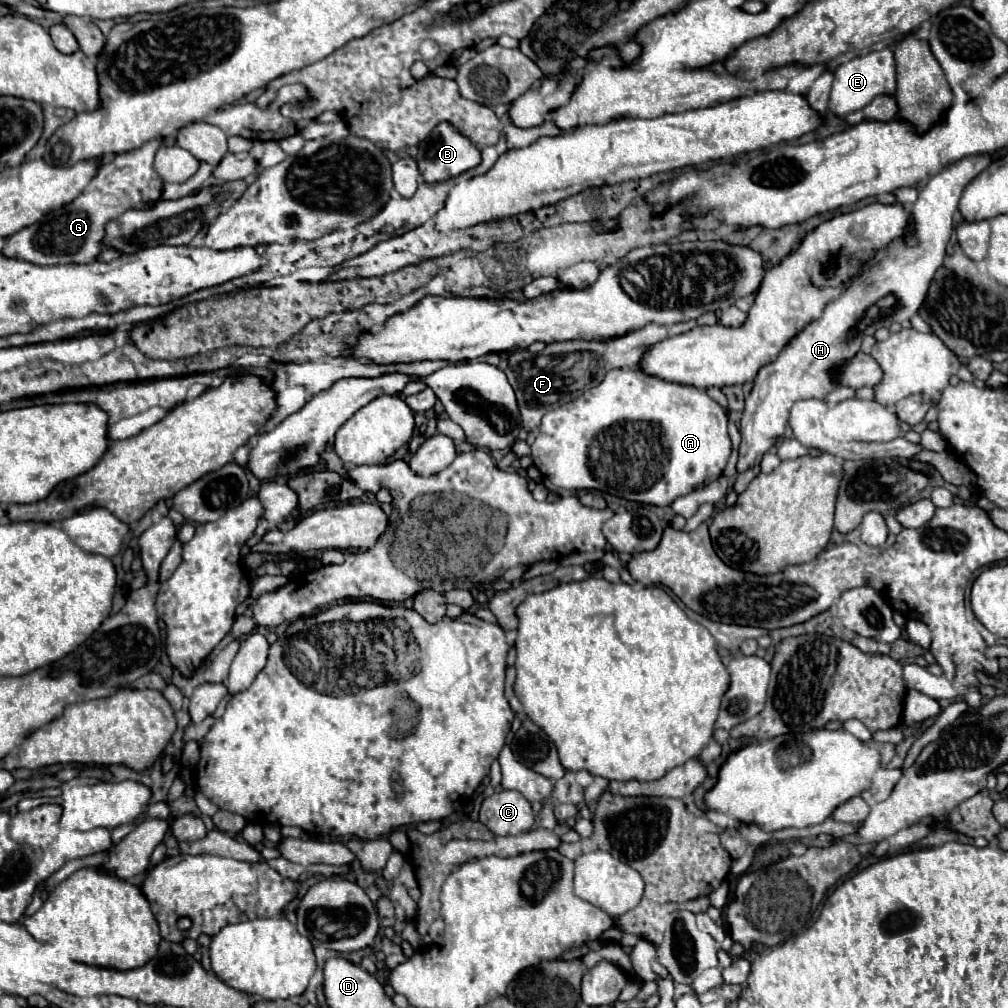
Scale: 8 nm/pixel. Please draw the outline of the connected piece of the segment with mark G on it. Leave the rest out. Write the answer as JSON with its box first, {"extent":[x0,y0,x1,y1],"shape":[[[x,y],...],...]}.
{"extent":[2,138,176,266],"shape":[[[160,138],[146,142],[130,152],[114,154],[102,166],[98,176],[86,186],[86,190],[68,206],[58,208],[40,222],[26,226],[6,240],[2,250],[8,258],[20,258],[38,266],[50,264],[88,264],[94,262],[98,252],[104,248],[104,226],[108,220],[118,218],[130,208],[150,208],[162,194],[162,180],[154,170],[154,156],[160,146],[174,146],[176,138]]]}

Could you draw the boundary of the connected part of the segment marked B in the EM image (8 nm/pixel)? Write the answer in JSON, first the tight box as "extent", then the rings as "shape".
{"extent":[418,124,480,182],"shape":[[[438,124],[418,146],[418,168],[424,182],[444,182],[480,164],[480,150],[452,124]]]}

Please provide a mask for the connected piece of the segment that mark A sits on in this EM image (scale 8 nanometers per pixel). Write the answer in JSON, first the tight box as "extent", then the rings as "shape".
{"extent":[530,368,732,506],"shape":[[[612,368],[606,378],[594,386],[592,390],[586,390],[582,396],[578,396],[576,400],[550,410],[548,414],[544,414],[538,436],[534,440],[534,444],[530,446],[530,458],[534,460],[534,464],[538,466],[538,470],[544,474],[546,482],[554,488],[562,488],[562,490],[598,490],[600,494],[612,494],[624,500],[632,500],[632,502],[640,502],[640,504],[652,504],[652,506],[670,506],[676,498],[686,496],[690,490],[708,486],[710,482],[718,480],[724,472],[724,466],[730,458],[732,446],[730,446],[730,436],[728,436],[728,418],[726,412],[722,410],[722,406],[718,402],[714,402],[704,390],[698,390],[694,386],[684,386],[684,384],[672,384],[672,382],[664,382],[658,380],[654,376],[648,376],[640,370],[630,370],[630,368]]]}

